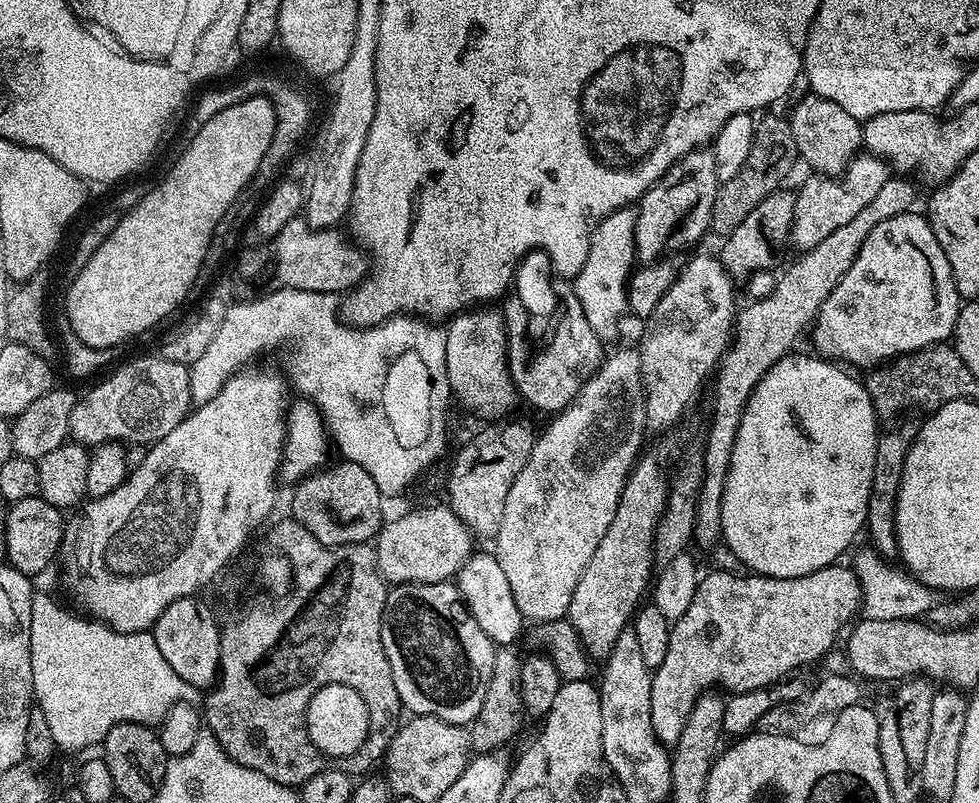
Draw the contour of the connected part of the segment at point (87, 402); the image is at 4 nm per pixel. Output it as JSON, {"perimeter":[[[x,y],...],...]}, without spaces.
{"perimeter":[[[160,354],[140,356],[117,372],[109,371],[101,384],[96,384],[70,410],[68,435],[77,444],[95,446],[123,442],[125,445],[157,444],[178,422],[187,418],[194,405],[190,394],[189,365],[168,361]]]}

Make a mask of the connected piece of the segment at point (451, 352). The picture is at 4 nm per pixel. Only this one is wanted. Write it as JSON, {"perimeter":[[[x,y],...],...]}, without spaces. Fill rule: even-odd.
{"perimeter":[[[477,306],[467,312],[458,312],[446,324],[446,374],[452,388],[453,397],[461,400],[476,416],[485,416],[485,421],[496,422],[507,417],[508,412],[518,403],[515,382],[508,369],[508,338],[505,313],[500,313],[496,306]]]}

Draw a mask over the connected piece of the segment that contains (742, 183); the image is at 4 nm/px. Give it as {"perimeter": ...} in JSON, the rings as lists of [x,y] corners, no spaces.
{"perimeter":[[[783,115],[759,117],[756,120],[754,142],[750,142],[750,154],[746,157],[746,162],[742,162],[742,170],[738,170],[734,178],[723,181],[717,187],[711,231],[717,232],[717,237],[720,238],[730,235],[746,219],[746,214],[750,214],[750,210],[754,210],[754,206],[762,202],[762,198],[783,185],[780,183],[791,174],[795,164],[798,164],[798,153],[787,119]]]}

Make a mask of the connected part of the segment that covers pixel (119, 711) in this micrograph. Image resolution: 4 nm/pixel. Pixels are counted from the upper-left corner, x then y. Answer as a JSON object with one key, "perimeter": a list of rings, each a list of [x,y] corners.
{"perimeter":[[[35,591],[29,604],[32,690],[36,704],[42,708],[49,723],[57,749],[78,752],[94,745],[97,747],[116,725],[156,726],[175,704],[197,703],[197,688],[185,682],[167,664],[166,658],[162,658],[151,631],[116,632],[95,618],[72,614],[46,592]]]}

